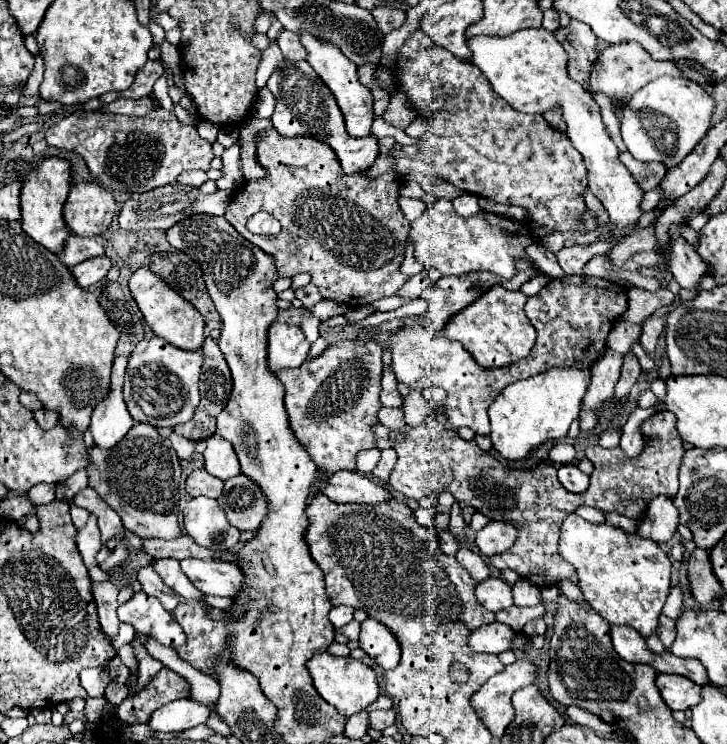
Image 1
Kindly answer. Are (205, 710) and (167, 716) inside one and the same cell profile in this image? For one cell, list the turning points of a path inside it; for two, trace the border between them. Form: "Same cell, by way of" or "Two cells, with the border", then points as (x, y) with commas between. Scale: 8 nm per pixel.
Same cell, by way of (186, 716)

